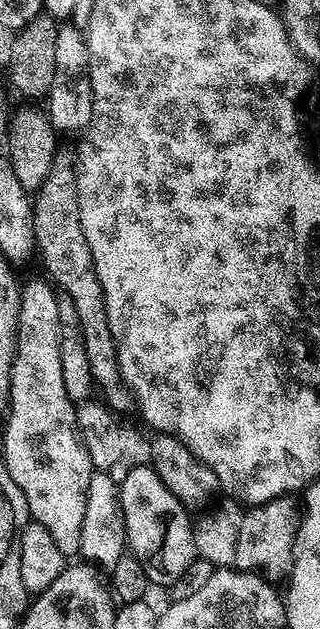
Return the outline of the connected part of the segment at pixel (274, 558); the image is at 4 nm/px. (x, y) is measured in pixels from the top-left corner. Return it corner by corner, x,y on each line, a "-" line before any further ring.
290,495
274,497
262,505
255,505
245,510
236,540
233,568
259,571
271,578
285,578
289,574
294,568
294,544
304,516
299,502
297,505
294,500
295,498

